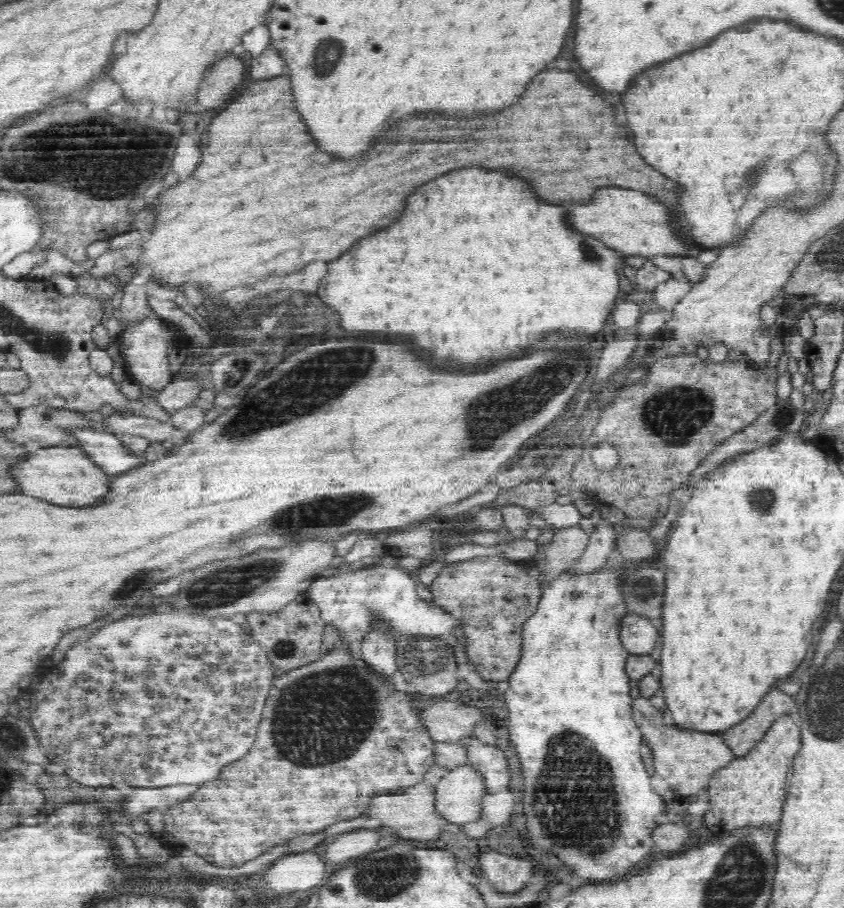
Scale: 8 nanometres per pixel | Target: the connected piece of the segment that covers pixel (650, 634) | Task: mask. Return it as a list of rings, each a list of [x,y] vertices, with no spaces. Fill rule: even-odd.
[[[631,613],[621,622],[620,639],[630,654],[650,655],[660,638],[661,633],[652,624],[652,619],[642,614]]]

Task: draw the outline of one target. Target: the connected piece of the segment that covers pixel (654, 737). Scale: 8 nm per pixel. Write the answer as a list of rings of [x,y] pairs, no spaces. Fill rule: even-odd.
[[[640,695],[632,704],[633,719],[641,732],[644,744],[650,746],[656,763],[656,772],[676,794],[694,794],[704,790],[714,771],[734,760],[728,747],[716,733],[698,731],[680,725],[665,724],[663,709],[656,708],[648,697]]]

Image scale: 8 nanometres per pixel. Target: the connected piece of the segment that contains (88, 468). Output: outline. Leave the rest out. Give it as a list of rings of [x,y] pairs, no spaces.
[[[58,445],[43,447],[28,456],[28,460],[15,467],[14,475],[20,483],[20,491],[36,498],[50,500],[64,506],[86,506],[104,503],[112,492],[115,476],[109,475],[92,455],[88,455],[80,446]]]

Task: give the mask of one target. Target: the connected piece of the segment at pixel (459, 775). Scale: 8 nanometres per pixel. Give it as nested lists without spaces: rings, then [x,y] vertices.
[[[466,763],[452,769],[436,786],[438,813],[454,824],[470,823],[482,816],[482,800],[488,794],[480,767]]]

